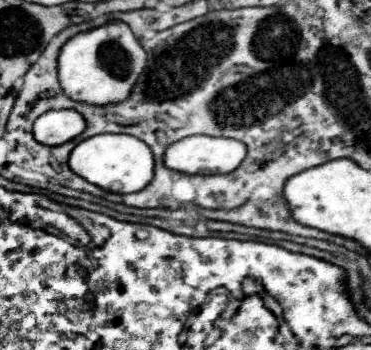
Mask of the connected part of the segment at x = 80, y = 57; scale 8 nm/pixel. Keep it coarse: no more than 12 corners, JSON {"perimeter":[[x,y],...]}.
{"perimeter":[[113,21],[69,39],[59,83],[87,105],[121,103],[147,67]]}

